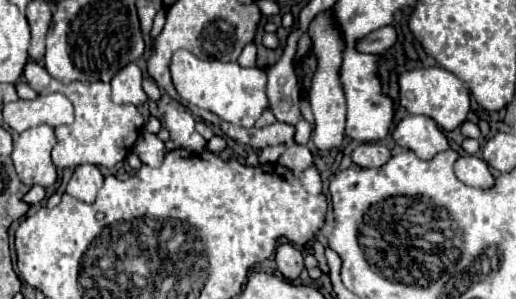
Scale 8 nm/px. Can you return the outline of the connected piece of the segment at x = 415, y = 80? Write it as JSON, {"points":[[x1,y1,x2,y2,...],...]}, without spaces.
{"points":[[431,66,431,68,415,68,407,70,399,76,399,104,409,112,409,114,423,114,435,120,439,128,445,132,455,130,461,126,469,114,469,88,463,80,459,80,453,72,441,68,441,66]]}

